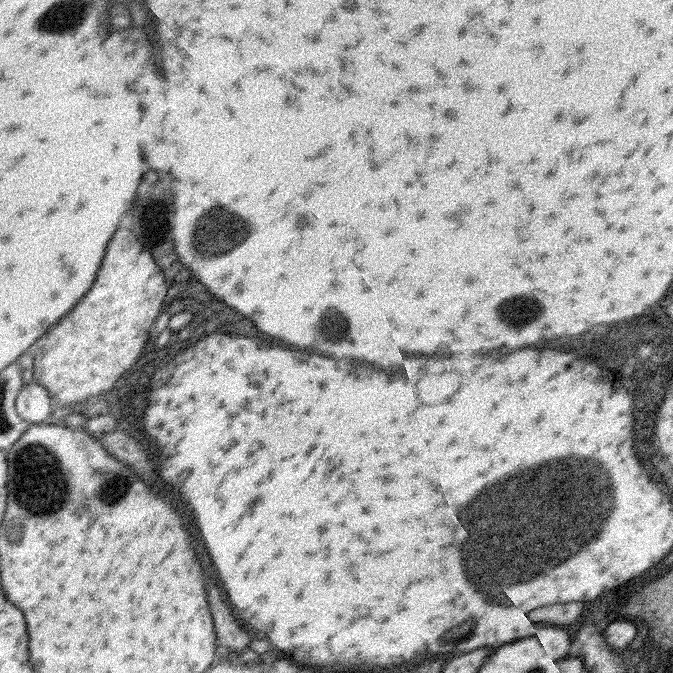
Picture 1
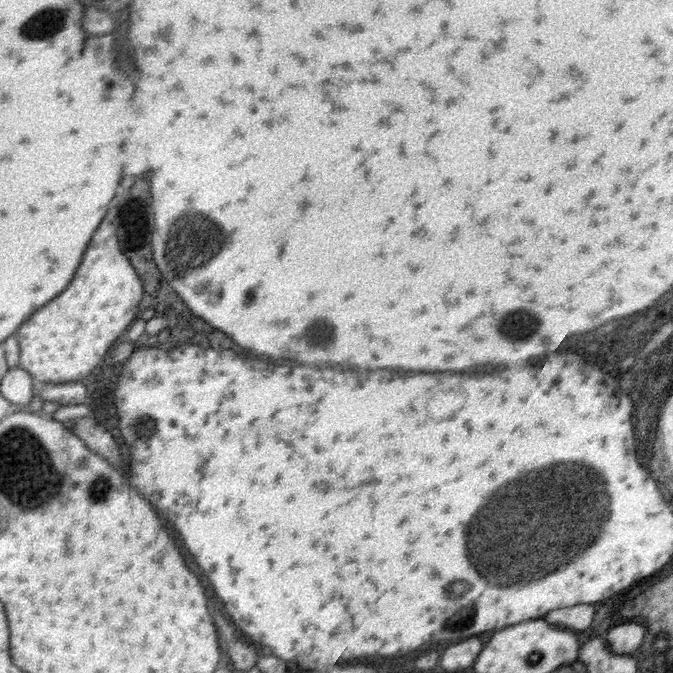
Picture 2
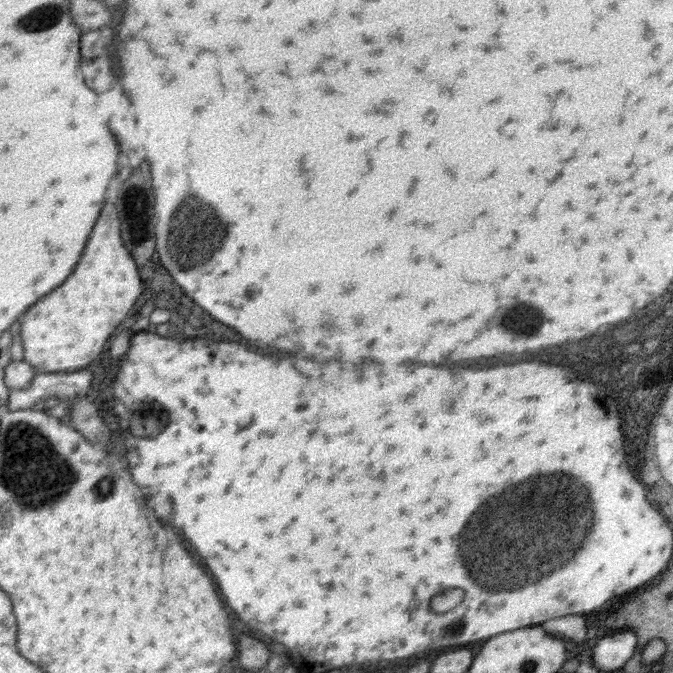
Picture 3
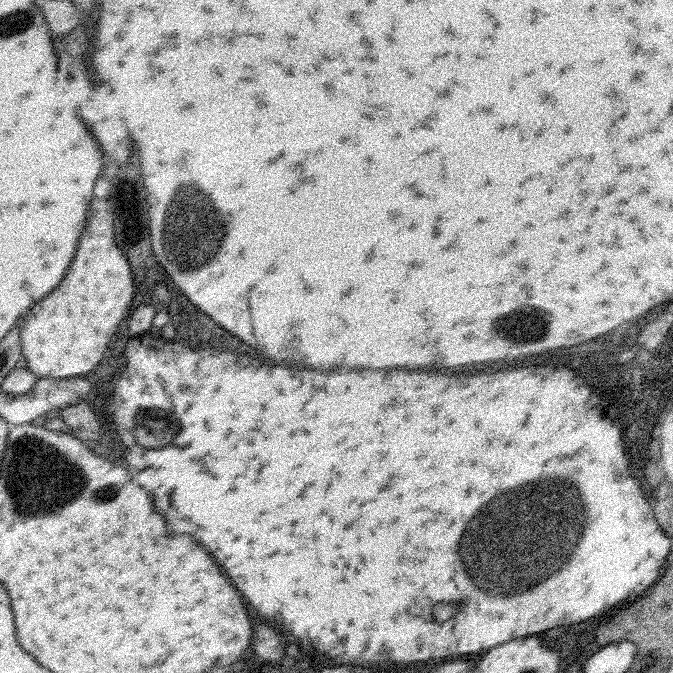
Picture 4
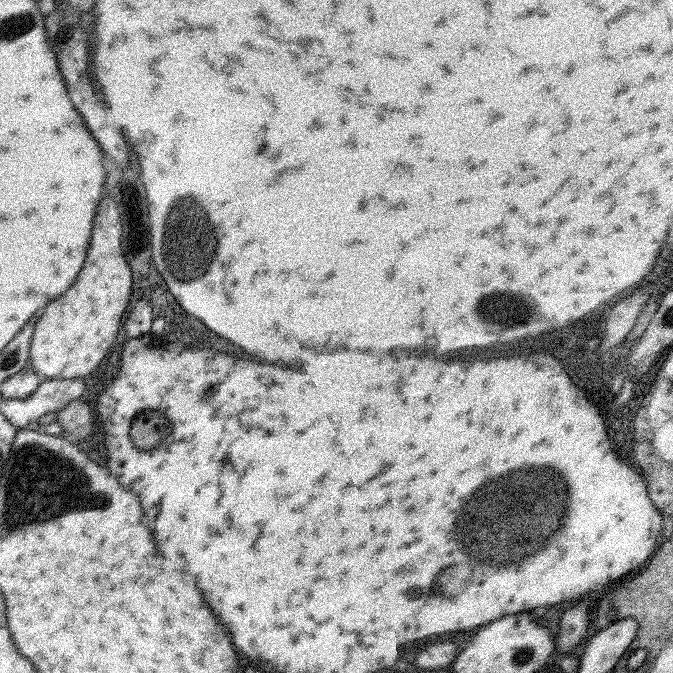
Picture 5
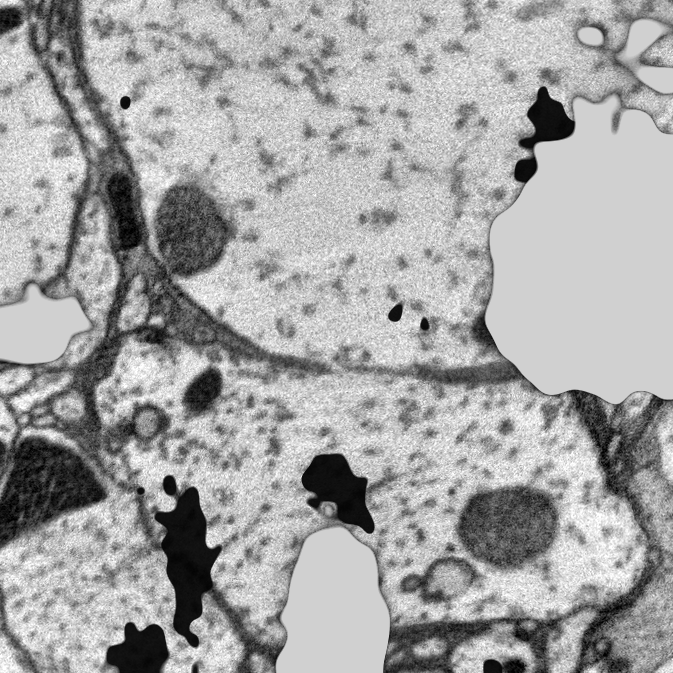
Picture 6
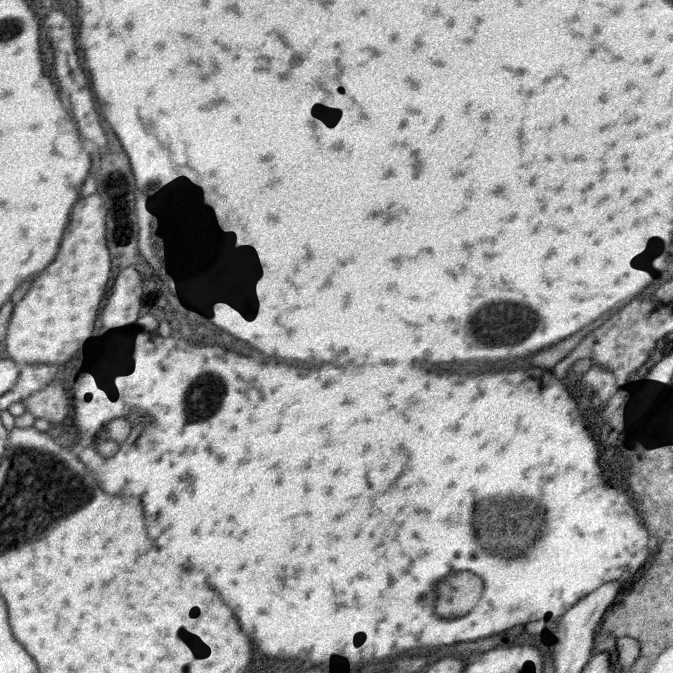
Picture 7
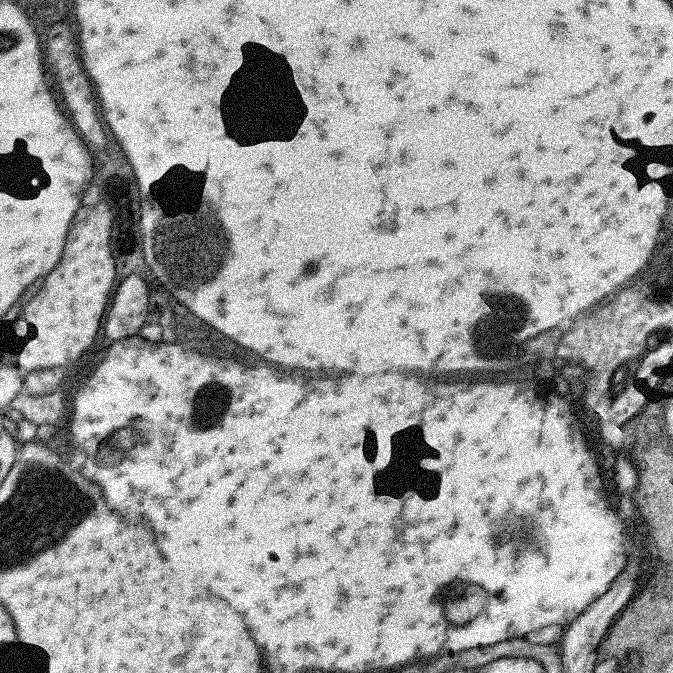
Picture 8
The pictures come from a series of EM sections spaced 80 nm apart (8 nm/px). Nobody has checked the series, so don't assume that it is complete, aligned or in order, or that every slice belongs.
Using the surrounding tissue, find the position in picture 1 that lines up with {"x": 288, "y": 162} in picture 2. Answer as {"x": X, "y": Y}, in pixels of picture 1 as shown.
{"x": 293, "y": 138}

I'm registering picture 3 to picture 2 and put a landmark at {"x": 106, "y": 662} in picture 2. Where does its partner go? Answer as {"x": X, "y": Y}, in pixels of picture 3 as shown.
{"x": 112, "y": 654}

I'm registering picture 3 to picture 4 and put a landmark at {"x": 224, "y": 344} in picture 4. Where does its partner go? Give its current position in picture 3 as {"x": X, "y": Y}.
{"x": 219, "y": 338}

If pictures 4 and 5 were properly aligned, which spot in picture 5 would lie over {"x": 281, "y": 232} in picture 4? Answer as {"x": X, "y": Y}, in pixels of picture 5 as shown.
{"x": 265, "y": 223}

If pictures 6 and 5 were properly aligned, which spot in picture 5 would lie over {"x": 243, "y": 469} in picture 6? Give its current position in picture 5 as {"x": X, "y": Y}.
{"x": 246, "y": 476}

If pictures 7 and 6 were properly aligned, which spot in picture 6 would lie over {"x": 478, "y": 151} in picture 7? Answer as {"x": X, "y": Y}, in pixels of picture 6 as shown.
{"x": 467, "y": 155}

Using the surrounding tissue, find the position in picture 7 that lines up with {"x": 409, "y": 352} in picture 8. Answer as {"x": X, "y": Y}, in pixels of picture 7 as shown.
{"x": 401, "y": 344}

